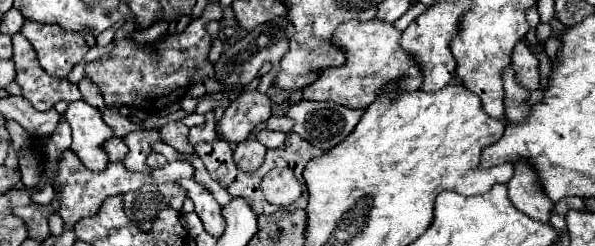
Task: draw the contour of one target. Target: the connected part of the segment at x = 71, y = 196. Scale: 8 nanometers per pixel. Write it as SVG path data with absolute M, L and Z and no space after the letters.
M65 149L61 153L61 157L57 159L57 175L55 175L51 185L53 185L55 195L59 199L57 213L61 215L63 223L65 223L65 229L73 229L77 221L81 221L85 217L93 217L107 197L137 191L147 183L161 185L161 183L167 183L167 181L183 179L183 177L193 177L193 167L185 161L173 161L173 163L167 163L165 167L161 167L161 169L149 169L149 171L141 171L141 173L129 171L121 161L117 161L117 163L109 163L109 167L105 171L93 173L93 171L89 171L81 165L79 157L71 149Z

